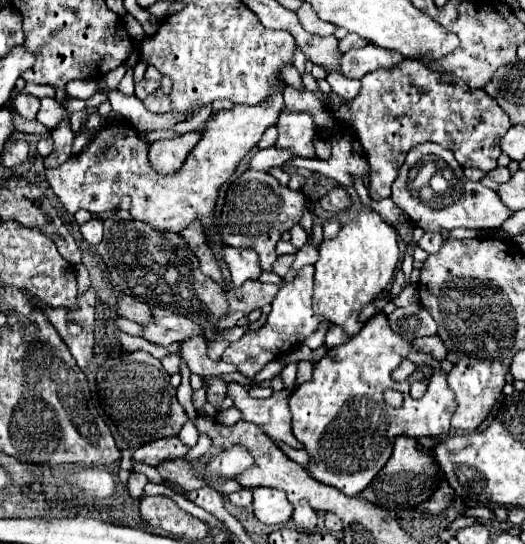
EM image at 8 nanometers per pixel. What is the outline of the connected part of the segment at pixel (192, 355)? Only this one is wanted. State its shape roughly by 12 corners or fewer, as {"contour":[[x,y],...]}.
{"contour":[[204,336],[182,342],[180,356],[200,376],[236,372],[228,362],[210,360]]}

